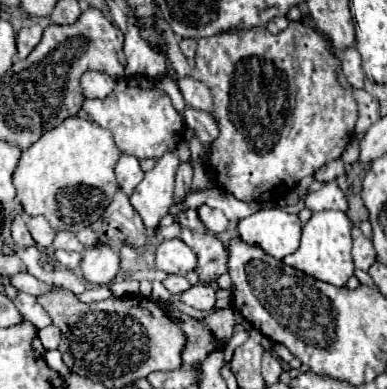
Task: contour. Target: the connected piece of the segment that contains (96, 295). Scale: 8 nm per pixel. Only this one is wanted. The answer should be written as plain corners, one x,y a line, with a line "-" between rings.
92,285
92,287
88,287
88,291
86,293
82,293
82,295
78,295
84,303
92,303
92,301
104,301
104,299
108,299
112,295
112,291
110,291
110,287
108,285

